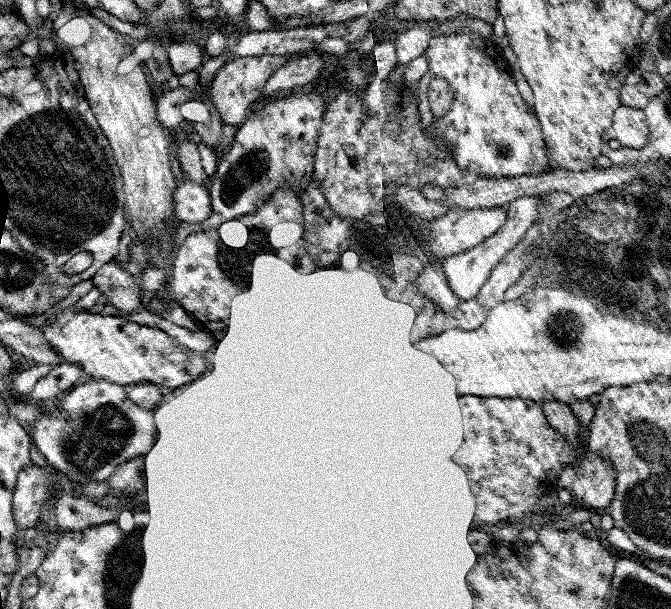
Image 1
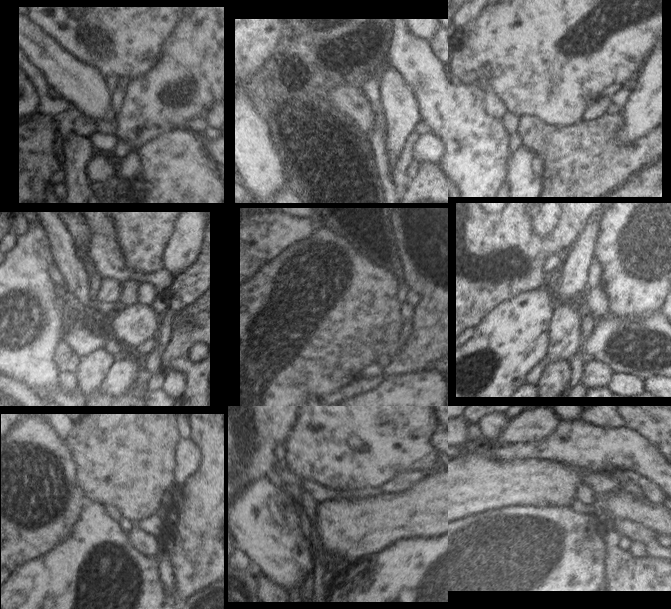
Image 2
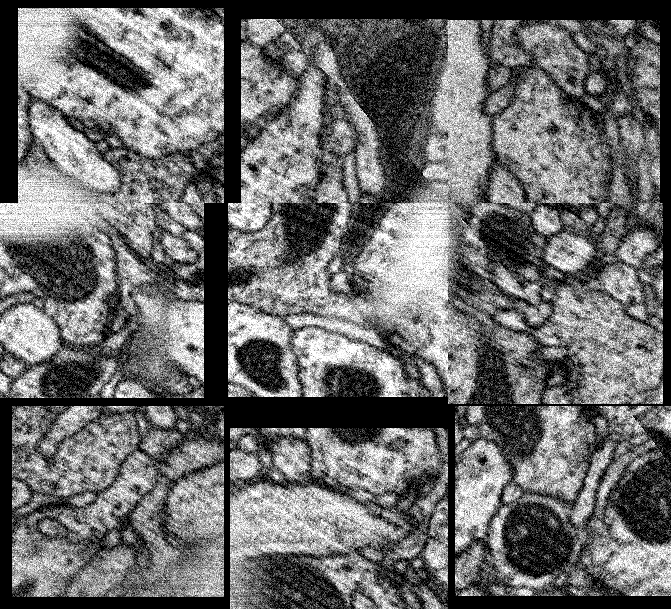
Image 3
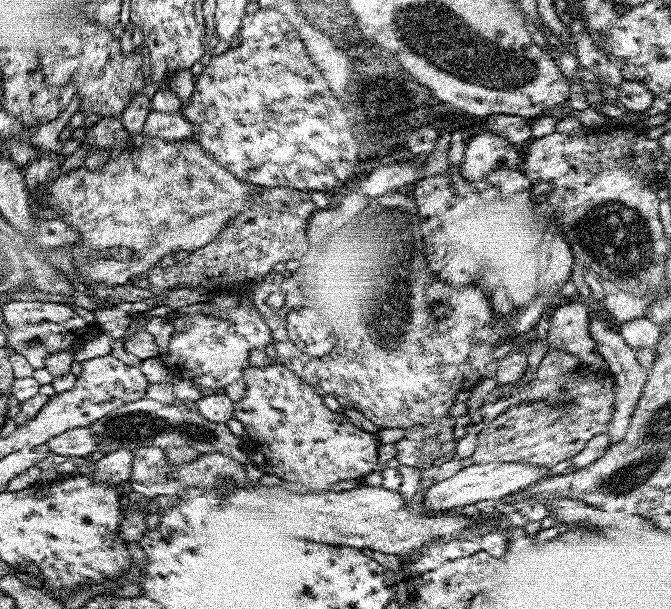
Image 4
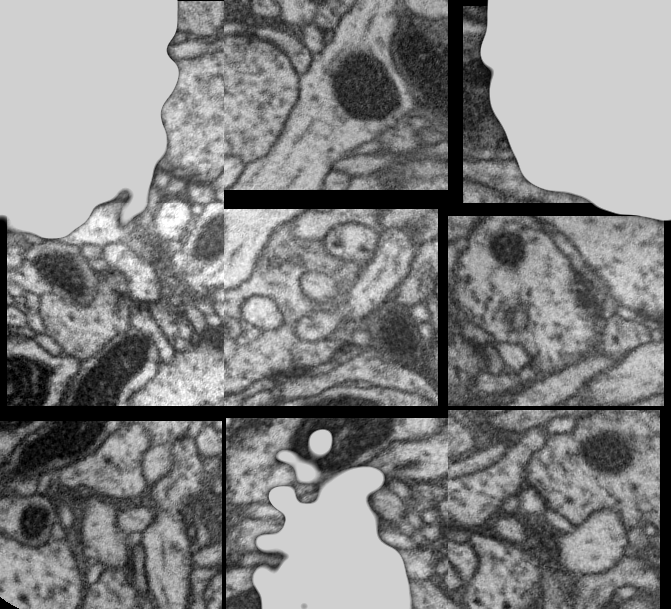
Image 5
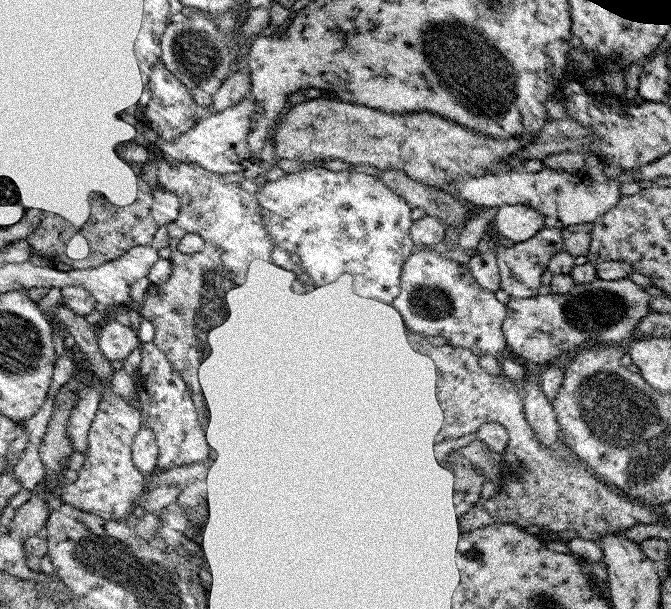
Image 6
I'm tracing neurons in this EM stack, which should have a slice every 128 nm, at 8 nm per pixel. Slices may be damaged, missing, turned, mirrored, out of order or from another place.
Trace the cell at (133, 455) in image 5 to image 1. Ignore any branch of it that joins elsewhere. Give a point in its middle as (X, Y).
(93, 427)

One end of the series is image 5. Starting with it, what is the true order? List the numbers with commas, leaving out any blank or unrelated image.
5, 1, 3, 2, 6, 4

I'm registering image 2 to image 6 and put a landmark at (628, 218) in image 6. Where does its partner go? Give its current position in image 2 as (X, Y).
(662, 433)

